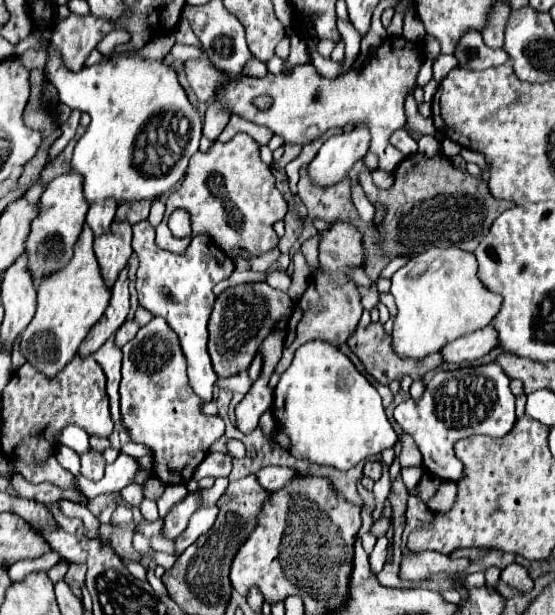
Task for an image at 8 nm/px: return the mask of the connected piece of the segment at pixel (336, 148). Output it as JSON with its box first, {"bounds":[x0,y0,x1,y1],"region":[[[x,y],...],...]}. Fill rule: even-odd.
{"bounds":[308,127,370,189],"region":[[[354,127],[354,131],[330,137],[308,163],[308,177],[314,187],[328,189],[340,183],[354,163],[368,153],[370,133],[366,127]]]}

